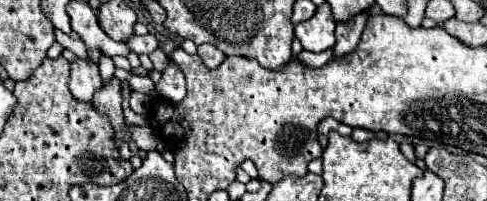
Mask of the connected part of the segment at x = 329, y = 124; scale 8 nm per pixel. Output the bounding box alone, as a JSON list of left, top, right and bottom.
[318,117,352,147]

